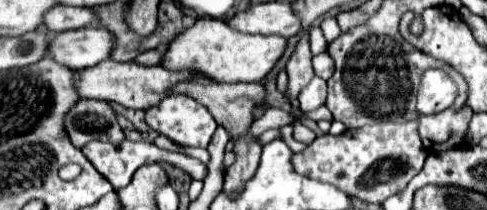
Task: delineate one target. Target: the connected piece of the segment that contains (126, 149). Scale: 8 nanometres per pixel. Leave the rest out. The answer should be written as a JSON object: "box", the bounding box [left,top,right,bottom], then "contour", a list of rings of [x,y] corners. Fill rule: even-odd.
{"box":[82,139,208,189],"contour":[[[124,139],[124,143],[120,145],[112,145],[112,143],[100,143],[100,141],[92,141],[88,143],[88,147],[82,147],[82,153],[92,161],[92,165],[112,183],[114,189],[120,189],[120,187],[126,187],[134,175],[134,171],[146,163],[170,163],[178,169],[182,169],[184,173],[188,173],[192,179],[198,179],[198,181],[204,181],[204,175],[208,175],[208,169],[204,163],[200,163],[198,159],[194,157],[188,157],[184,153],[178,153],[178,151],[168,151],[168,149],[160,149],[148,141],[128,141]]]}

